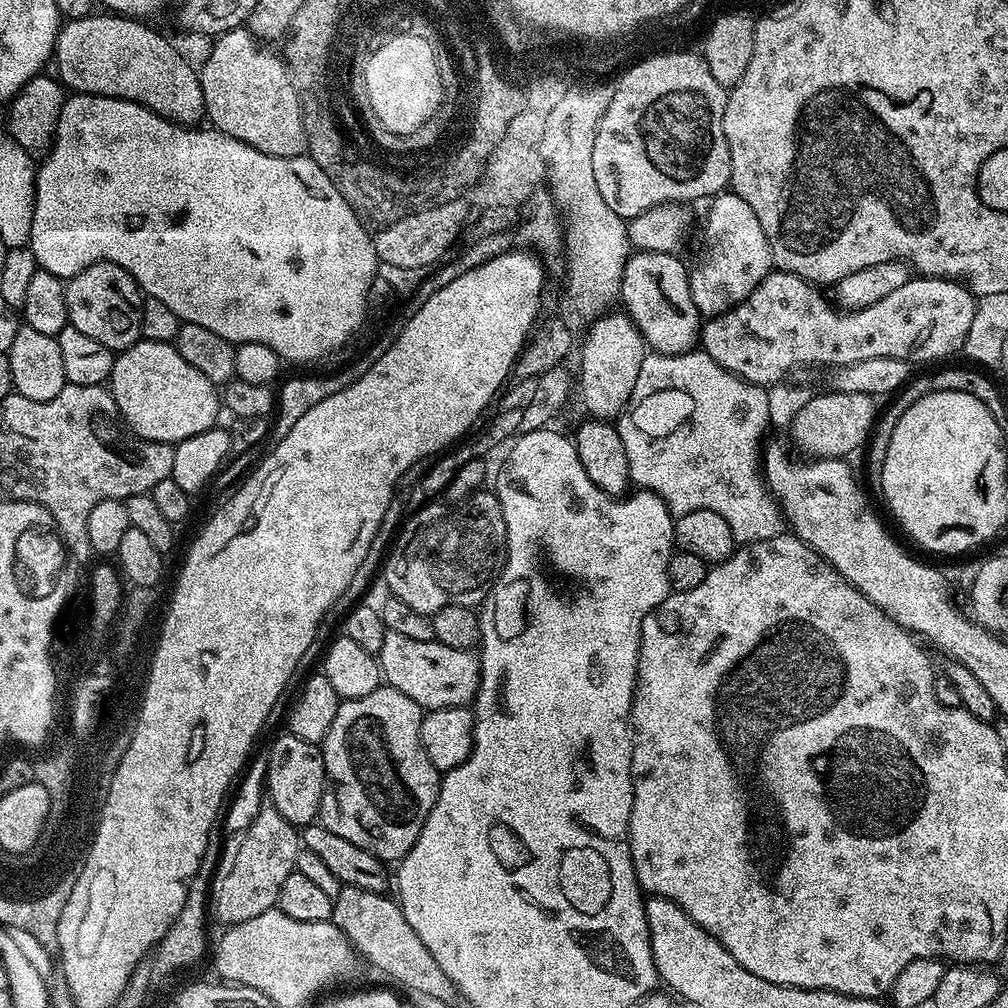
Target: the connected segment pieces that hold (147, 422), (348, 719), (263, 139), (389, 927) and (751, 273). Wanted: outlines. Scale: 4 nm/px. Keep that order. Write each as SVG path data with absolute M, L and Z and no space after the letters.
M141 338L131 348L123 349L116 356L112 367L110 391L116 399L116 410L123 423L129 429L132 427L136 431L135 435L141 440L153 440L175 446L181 440L194 434L202 434L213 427L217 423L216 415L222 412L222 396L217 385L212 384L206 374L190 366L190 362L186 362L186 358L178 354L175 343L163 344Z
M381 686L375 688L374 691L362 698L341 700L338 706L338 714L334 714L334 722L330 722L330 730L324 735L322 741L326 787L324 797L320 803L318 823L326 830L330 830L330 834L338 834L338 838L346 838L346 842L354 842L354 846L358 846L362 850L374 854L379 860L385 862L391 862L391 860L399 862L412 849L440 793L441 773L437 772L435 766L430 762L430 758L426 758L426 750L422 746L422 738L420 737L420 727L422 726L424 714L425 709L420 708L418 702L414 702L414 698L402 694L402 690L394 690L387 686Z
M247 27L232 28L215 37L204 64L198 68L204 114L215 131L246 142L262 154L294 158L308 151L306 130L300 123L296 98L280 62L256 45Z
M344 886L332 901L331 921L338 926L338 930L342 930L342 934L346 934L352 947L367 963L369 960L394 983L401 984L420 996L433 996L447 1002L457 999L456 985L450 982L450 978L446 978L442 966L434 962L430 950L422 946L422 938L414 934L410 922L406 922L404 911L393 897L391 900L384 892Z
M725 190L709 204L712 205L704 220L704 245L688 274L694 306L704 318L728 312L741 304L774 268L770 242L762 230L762 222L758 222L758 214L746 206L741 196Z

